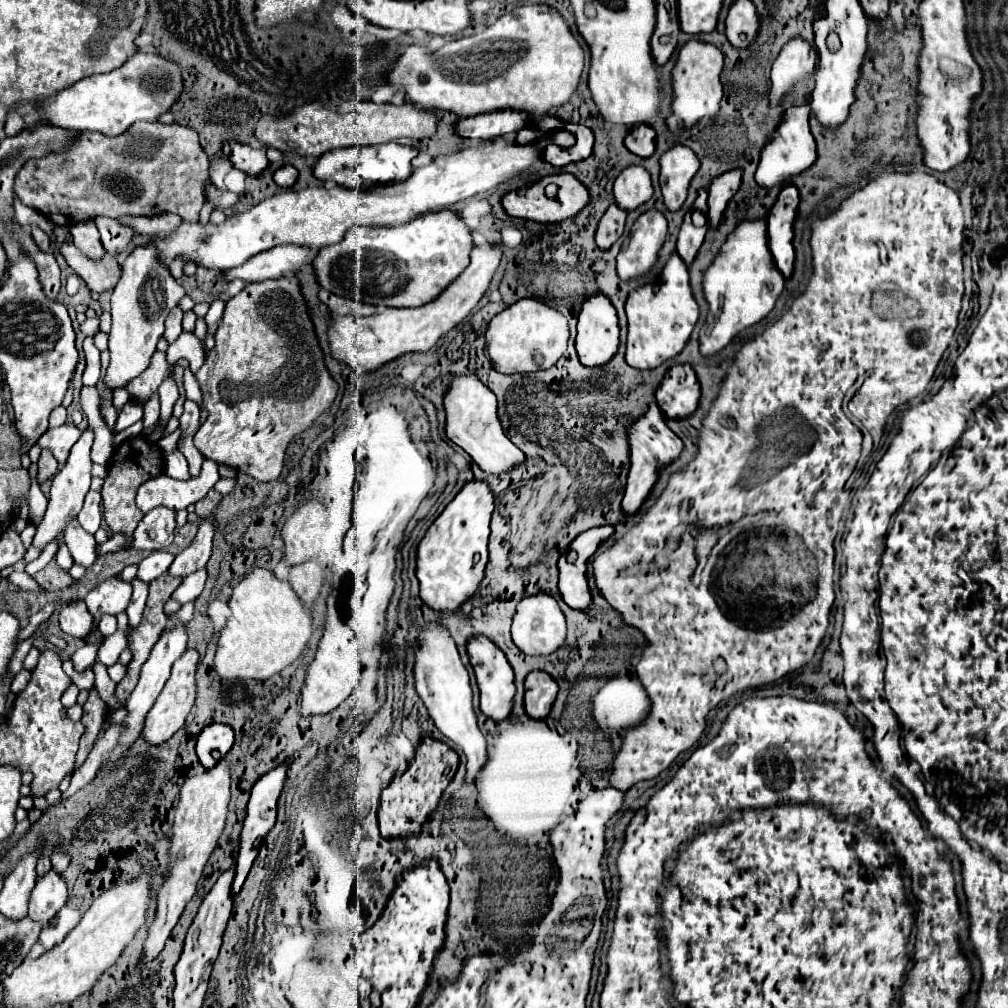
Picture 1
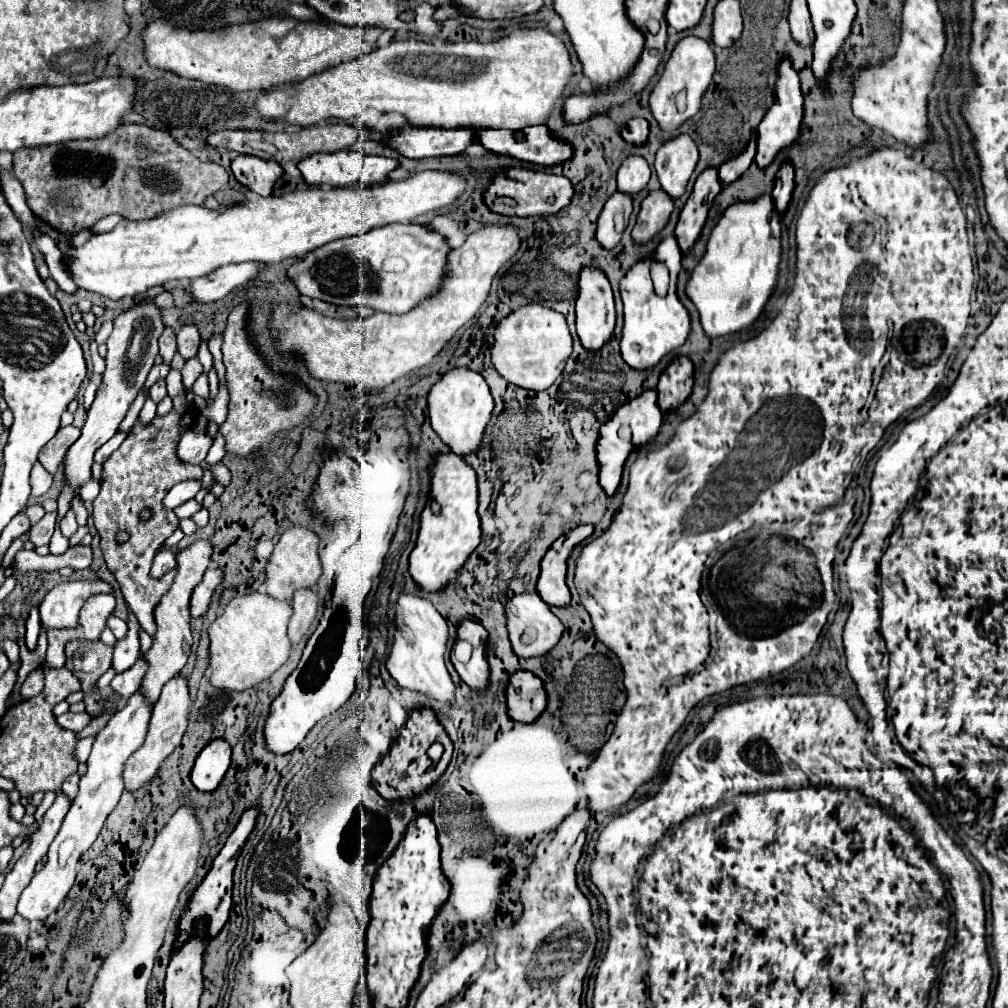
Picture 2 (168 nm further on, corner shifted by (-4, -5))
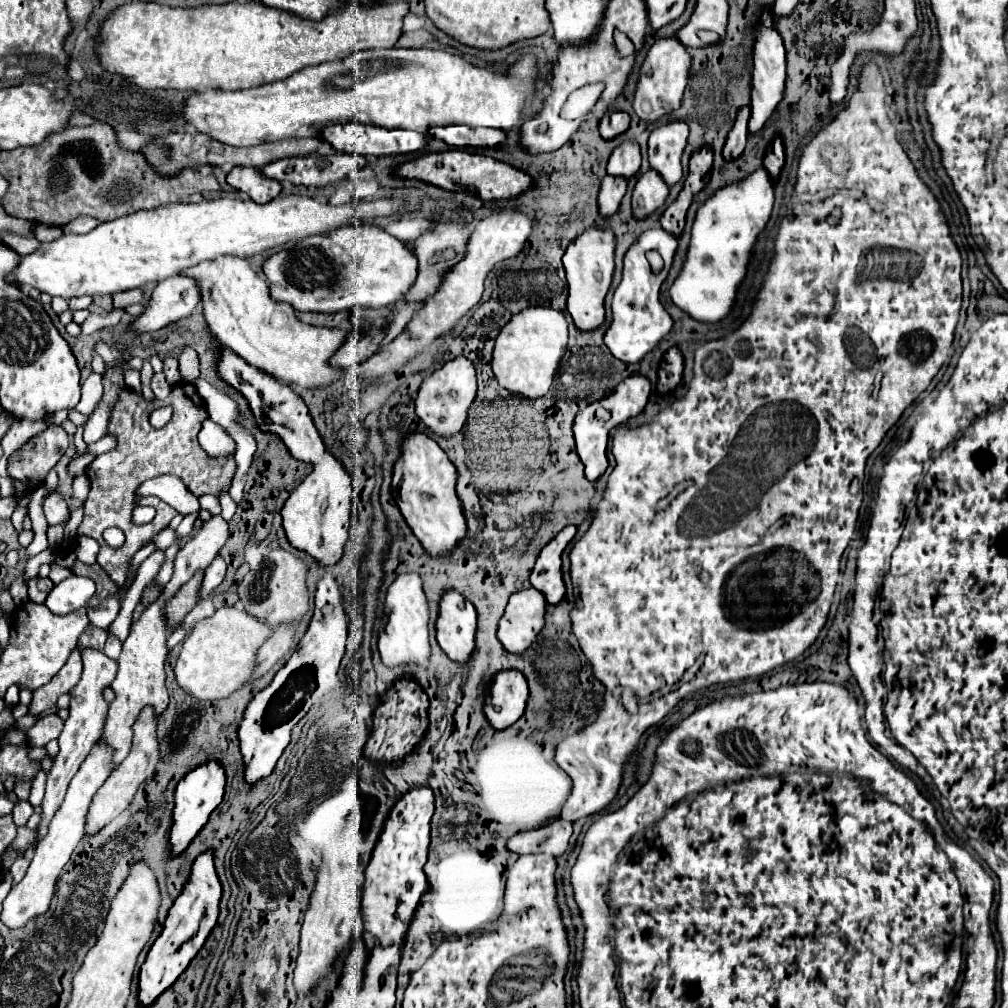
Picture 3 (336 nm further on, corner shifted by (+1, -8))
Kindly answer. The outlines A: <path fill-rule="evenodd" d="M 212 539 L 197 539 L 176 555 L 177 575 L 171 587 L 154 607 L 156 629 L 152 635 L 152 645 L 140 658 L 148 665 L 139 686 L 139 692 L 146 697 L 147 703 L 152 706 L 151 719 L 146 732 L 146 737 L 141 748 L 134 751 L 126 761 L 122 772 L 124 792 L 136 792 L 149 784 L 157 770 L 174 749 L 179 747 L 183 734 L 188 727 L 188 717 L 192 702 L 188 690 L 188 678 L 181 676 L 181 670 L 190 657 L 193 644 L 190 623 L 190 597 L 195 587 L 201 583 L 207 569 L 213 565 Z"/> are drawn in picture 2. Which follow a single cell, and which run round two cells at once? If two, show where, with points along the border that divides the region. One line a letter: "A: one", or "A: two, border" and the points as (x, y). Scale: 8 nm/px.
A: two, border (180, 674), (178, 673), (173, 676), (162, 687), (154, 706)

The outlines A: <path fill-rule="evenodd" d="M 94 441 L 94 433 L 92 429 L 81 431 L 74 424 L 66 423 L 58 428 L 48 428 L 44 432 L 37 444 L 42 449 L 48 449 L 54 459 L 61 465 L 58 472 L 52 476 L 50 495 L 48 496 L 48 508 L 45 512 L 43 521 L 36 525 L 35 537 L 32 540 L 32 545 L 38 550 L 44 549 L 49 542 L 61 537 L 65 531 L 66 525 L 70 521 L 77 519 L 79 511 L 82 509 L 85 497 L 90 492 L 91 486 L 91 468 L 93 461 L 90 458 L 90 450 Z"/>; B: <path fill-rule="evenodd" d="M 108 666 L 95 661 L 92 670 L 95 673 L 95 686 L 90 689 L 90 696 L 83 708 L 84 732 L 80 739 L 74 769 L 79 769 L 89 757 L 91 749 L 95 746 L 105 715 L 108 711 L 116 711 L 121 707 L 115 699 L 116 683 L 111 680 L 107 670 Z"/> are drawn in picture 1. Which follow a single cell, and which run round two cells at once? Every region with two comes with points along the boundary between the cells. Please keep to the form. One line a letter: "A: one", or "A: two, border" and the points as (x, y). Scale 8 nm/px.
A: two, border (82, 433), (69, 449), (68, 457), (61, 466)
B: two, border (94, 686), (95, 691), (103, 700), (108, 710)

